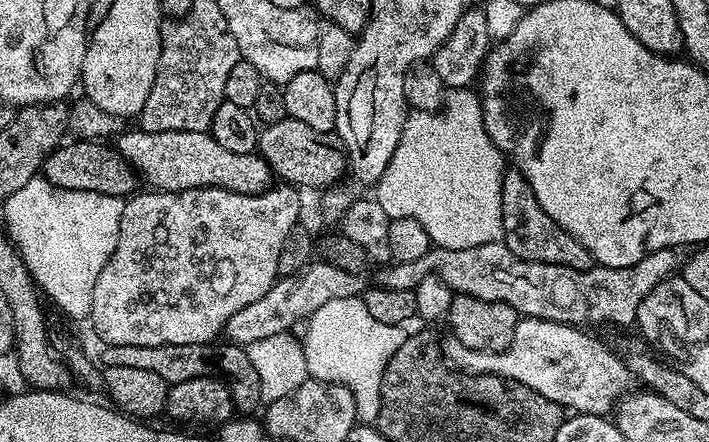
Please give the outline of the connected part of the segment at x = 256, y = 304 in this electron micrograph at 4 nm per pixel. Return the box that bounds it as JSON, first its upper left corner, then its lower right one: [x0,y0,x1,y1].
[223,262,366,346]

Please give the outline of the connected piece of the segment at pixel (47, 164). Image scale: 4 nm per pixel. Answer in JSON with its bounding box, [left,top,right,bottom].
[43,138,141,198]

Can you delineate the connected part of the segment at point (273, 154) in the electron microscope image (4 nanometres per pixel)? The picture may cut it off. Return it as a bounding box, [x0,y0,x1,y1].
[258,118,346,190]

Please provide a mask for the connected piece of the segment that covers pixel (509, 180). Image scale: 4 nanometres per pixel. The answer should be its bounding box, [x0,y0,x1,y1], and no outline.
[502,167,594,270]

